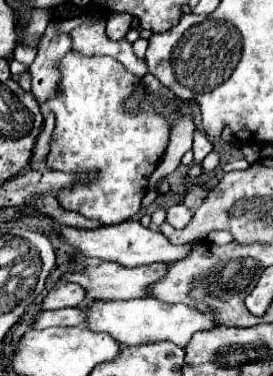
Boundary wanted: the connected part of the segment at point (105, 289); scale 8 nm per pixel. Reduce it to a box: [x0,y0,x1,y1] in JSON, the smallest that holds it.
[65,262,167,300]

